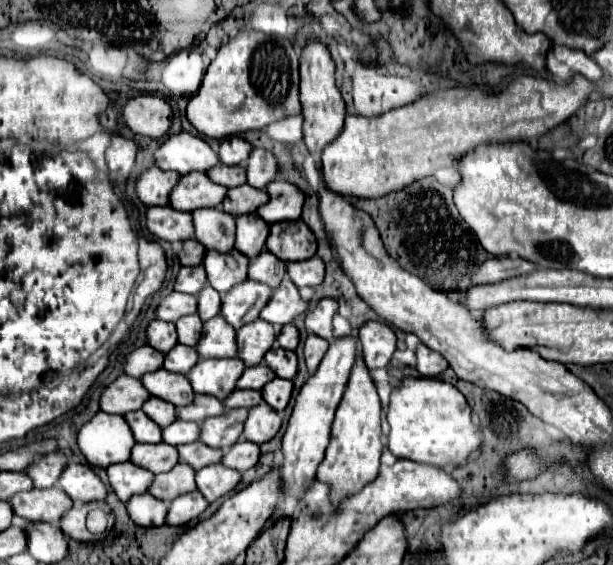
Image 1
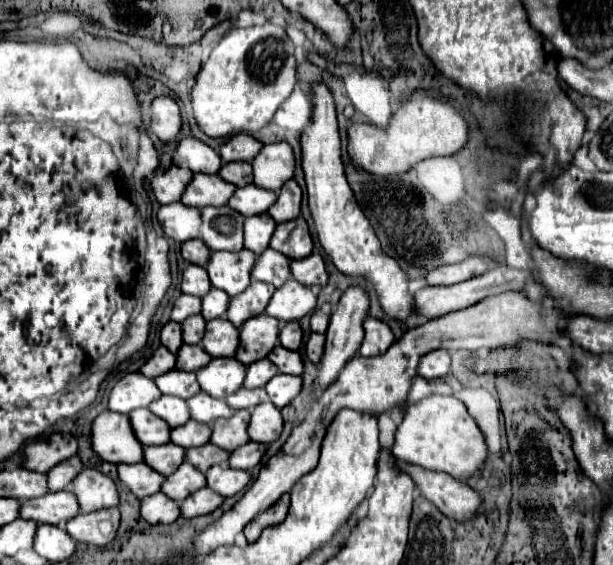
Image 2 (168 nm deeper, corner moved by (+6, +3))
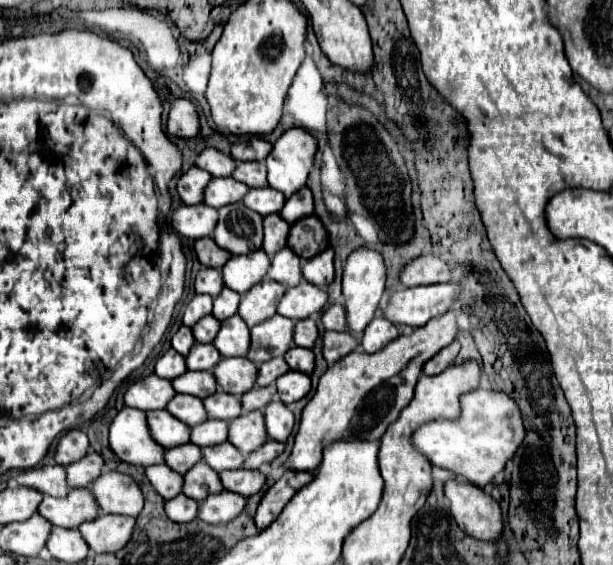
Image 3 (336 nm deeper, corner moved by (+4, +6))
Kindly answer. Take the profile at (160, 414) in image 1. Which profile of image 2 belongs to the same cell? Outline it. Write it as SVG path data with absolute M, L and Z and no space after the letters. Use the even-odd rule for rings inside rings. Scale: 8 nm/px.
M163 395L163 397L157 399L155 403L151 403L149 409L151 409L157 417L165 419L165 421L171 425L171 429L173 429L173 427L179 427L179 425L183 425L183 423L187 423L187 421L191 419L191 415L189 415L189 411L187 411L187 401L183 401L183 399L179 399L179 397L165 397L165 395Z

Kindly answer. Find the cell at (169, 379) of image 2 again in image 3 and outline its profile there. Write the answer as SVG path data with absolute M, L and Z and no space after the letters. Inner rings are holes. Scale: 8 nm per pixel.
M185 372L181 376L177 376L175 380L171 380L175 392L181 394L191 394L197 398L205 398L211 396L213 392L217 392L217 382L213 380L211 372Z

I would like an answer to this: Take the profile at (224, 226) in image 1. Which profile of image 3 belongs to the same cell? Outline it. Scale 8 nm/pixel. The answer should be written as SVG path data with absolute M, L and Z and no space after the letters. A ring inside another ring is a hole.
M241 202L227 204L217 210L219 220L213 230L213 240L217 246L231 254L247 254L261 248L261 220L257 212L251 212Z

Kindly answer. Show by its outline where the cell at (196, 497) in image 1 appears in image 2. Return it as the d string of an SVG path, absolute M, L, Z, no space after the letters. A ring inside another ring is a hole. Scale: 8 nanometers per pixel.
M203 487L185 499L185 503L181 505L181 511L183 511L183 517L187 517L187 519L211 515L223 505L223 501L225 501L225 497L217 495L209 487Z

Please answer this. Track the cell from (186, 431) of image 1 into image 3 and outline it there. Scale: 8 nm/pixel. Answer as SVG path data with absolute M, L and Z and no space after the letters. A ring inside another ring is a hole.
M205 420L197 426L191 426L191 442L197 446L213 446L227 440L227 422L223 420Z

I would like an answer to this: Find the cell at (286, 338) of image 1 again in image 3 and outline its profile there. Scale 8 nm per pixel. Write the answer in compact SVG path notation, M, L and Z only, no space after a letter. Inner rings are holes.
M305 318L305 320L299 320L295 324L295 330L293 330L293 342L295 346L301 346L301 348L311 348L317 340L317 324L313 318Z

